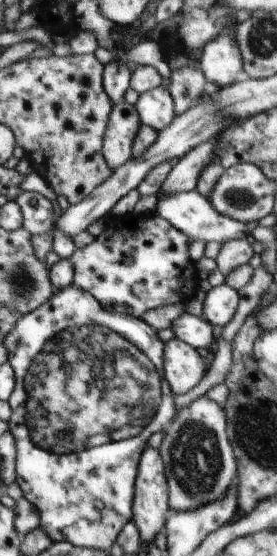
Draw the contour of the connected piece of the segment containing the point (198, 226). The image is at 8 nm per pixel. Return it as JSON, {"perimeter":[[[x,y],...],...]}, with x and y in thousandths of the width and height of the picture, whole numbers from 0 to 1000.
{"perimeter":[[[661,344],[621,351],[567,353],[560,385],[588,390],[639,414],[664,417],[697,433],[751,435],[776,433],[805,439],[830,432],[888,428],[899,421],[884,401],[841,396],[823,388],[791,385],[769,369],[718,344]]]}

